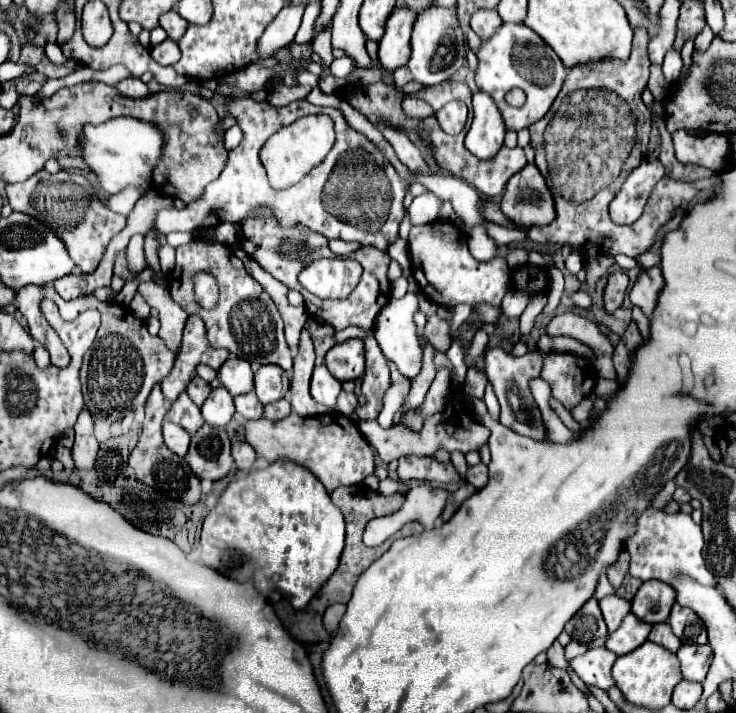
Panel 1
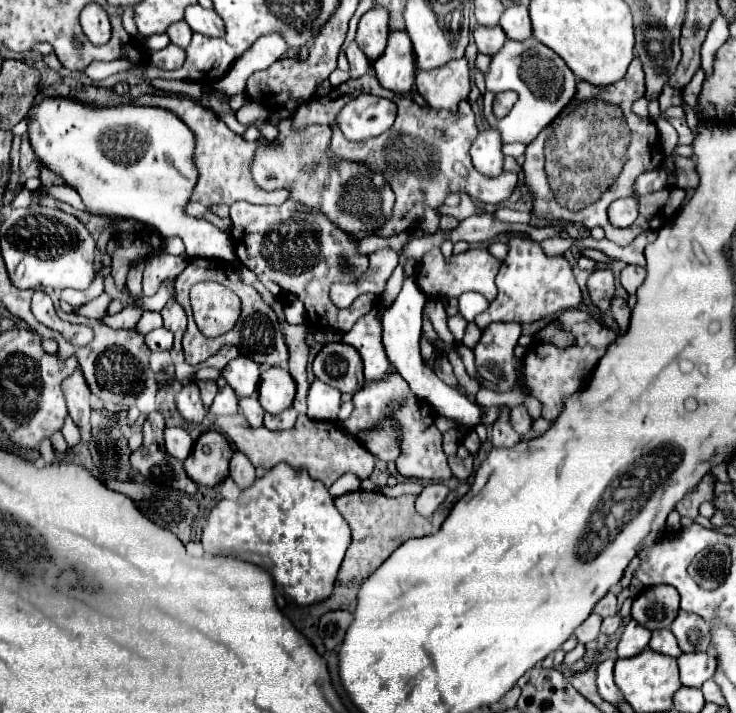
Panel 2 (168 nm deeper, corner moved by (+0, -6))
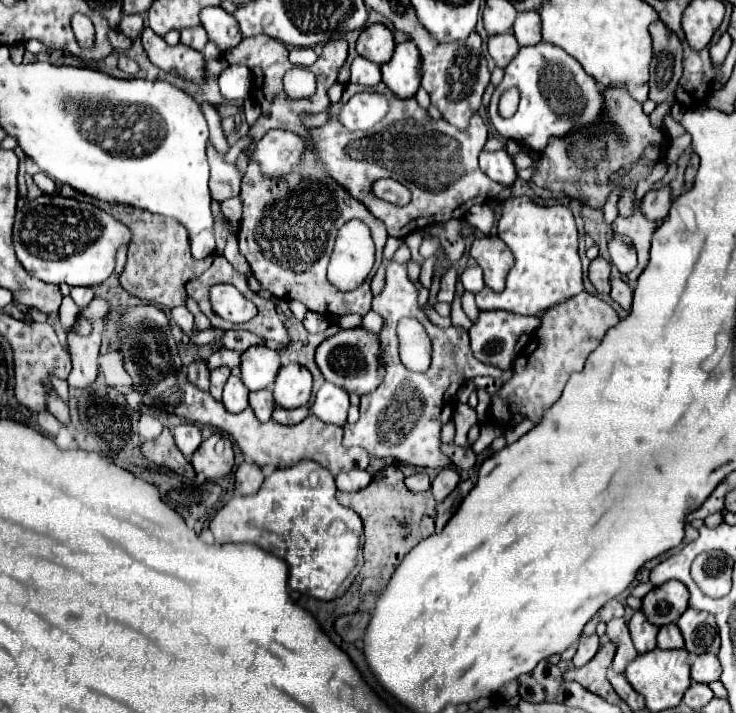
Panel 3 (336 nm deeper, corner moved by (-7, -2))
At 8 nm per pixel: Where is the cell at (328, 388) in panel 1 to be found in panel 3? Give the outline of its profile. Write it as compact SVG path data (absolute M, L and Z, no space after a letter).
M325 383L319 389L313 403L313 413L321 421L333 425L345 425L347 409L349 409L349 395L341 387L335 387L331 383Z

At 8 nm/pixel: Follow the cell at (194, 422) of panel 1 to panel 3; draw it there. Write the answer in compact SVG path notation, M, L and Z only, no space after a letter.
M195 359L187 367L187 375L191 383L195 383L199 389L209 391L209 369L207 369L207 359Z

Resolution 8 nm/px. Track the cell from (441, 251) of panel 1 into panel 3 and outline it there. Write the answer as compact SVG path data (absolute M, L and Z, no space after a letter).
M487 235L473 241L473 259L481 265L485 283L493 291L503 291L509 267L513 267L513 253L509 247L497 235Z

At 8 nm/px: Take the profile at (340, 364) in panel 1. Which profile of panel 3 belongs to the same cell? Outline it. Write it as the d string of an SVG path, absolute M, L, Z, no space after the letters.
M355 327L355 329L343 329L337 335L325 339L317 347L315 361L329 383L345 389L347 393L365 395L369 391L375 391L381 385L383 367L381 367L379 355L381 355L379 337L369 335L369 331L363 331L363 327Z

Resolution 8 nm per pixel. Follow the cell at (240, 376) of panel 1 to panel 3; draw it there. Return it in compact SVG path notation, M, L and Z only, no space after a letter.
M255 345L255 347L249 347L241 355L241 359L243 359L241 379L249 391L273 387L277 371L281 367L281 359L279 359L277 349L271 349L267 345Z

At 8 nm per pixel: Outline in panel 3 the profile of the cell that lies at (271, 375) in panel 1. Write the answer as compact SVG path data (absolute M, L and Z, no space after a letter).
M289 363L279 369L279 375L273 385L275 403L283 409L297 409L309 403L313 377L307 367Z

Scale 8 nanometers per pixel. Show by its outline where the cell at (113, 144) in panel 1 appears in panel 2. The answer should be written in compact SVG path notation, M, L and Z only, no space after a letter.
M44 99L30 113L28 135L44 167L60 175L68 185L76 187L82 201L92 211L106 211L108 215L140 221L144 225L154 227L164 237L178 235L186 245L188 257L222 259L228 263L236 259L234 243L228 231L220 231L216 225L204 219L188 217L184 213L184 207L190 199L190 193L198 177L192 163L194 135L172 111L160 107L138 107L128 103L96 109L96 107L80 105L72 99Z

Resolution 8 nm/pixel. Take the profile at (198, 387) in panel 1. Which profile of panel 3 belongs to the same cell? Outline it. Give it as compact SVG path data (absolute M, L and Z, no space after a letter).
M217 367L217 369L211 371L211 389L209 389L209 393L217 401L221 401L221 393L223 393L223 387L225 387L229 375L231 375L231 369L229 367Z

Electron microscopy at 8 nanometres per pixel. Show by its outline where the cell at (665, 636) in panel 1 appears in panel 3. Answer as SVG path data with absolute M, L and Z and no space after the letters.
M669 623L659 629L657 647L659 649L681 649L683 647L683 635L681 635L677 623Z

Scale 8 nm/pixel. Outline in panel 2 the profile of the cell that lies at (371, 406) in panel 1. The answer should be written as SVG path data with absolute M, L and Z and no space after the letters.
M376 305L374 311L364 315L350 329L350 333L346 333L342 337L344 343L352 345L360 353L360 357L364 361L366 383L384 379L390 371L390 361L386 359L386 353L382 347L382 325L380 325L382 311L384 311L384 307Z

